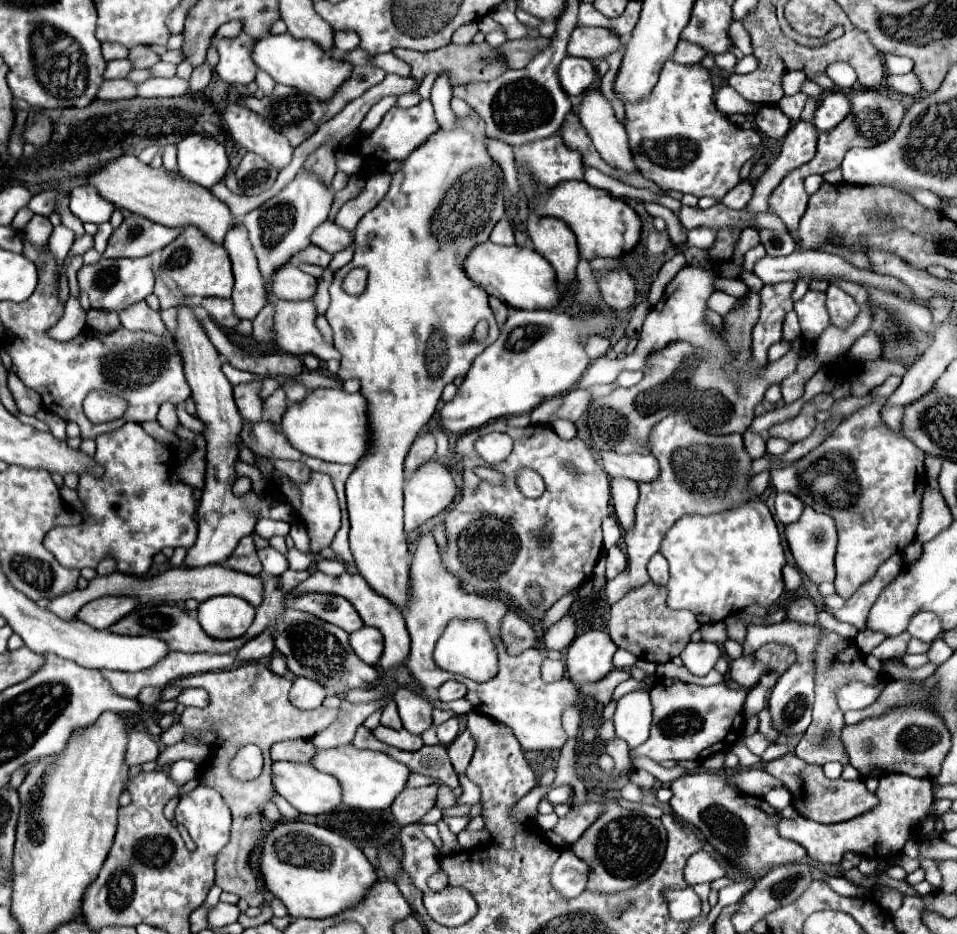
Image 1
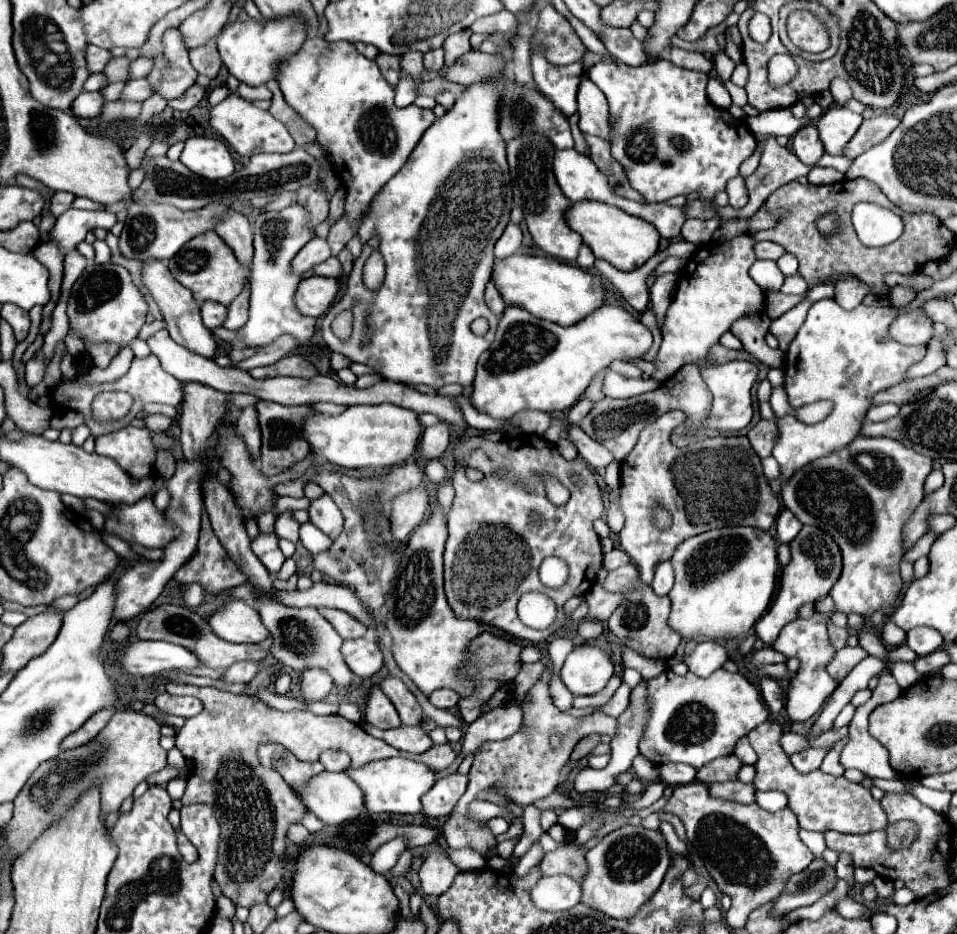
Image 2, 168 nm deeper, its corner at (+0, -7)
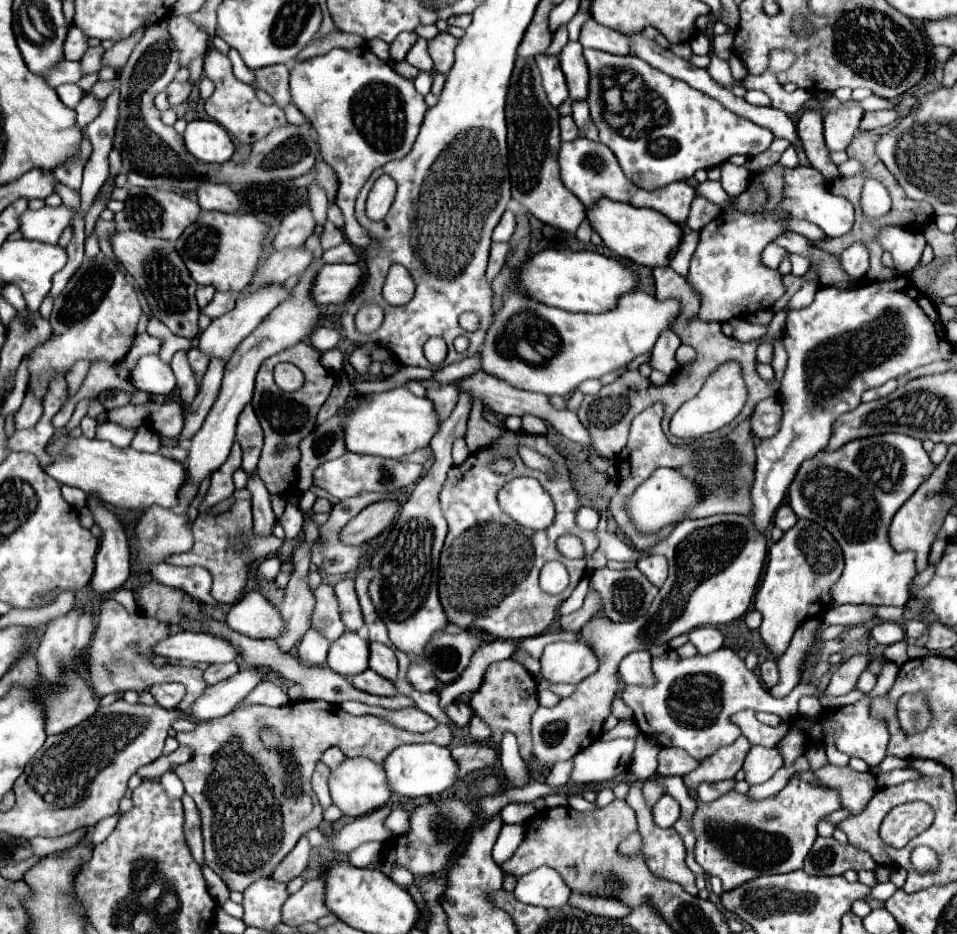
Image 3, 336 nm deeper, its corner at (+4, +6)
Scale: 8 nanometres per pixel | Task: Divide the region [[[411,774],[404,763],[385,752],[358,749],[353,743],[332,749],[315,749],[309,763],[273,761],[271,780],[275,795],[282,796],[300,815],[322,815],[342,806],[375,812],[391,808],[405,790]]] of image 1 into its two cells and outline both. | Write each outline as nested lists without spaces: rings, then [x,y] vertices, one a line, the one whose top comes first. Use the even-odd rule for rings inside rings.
[[[353,743],[332,749],[315,749],[309,763],[319,772],[338,779],[342,789],[342,806],[369,812],[389,810],[394,800],[405,790],[406,781],[411,774],[404,763],[393,760],[385,752],[358,749]]]
[[[273,761],[271,765],[271,780],[275,795],[282,796],[300,815],[322,815],[330,813],[337,808],[342,808],[341,785],[338,779],[329,776],[310,763],[299,763],[289,761]]]

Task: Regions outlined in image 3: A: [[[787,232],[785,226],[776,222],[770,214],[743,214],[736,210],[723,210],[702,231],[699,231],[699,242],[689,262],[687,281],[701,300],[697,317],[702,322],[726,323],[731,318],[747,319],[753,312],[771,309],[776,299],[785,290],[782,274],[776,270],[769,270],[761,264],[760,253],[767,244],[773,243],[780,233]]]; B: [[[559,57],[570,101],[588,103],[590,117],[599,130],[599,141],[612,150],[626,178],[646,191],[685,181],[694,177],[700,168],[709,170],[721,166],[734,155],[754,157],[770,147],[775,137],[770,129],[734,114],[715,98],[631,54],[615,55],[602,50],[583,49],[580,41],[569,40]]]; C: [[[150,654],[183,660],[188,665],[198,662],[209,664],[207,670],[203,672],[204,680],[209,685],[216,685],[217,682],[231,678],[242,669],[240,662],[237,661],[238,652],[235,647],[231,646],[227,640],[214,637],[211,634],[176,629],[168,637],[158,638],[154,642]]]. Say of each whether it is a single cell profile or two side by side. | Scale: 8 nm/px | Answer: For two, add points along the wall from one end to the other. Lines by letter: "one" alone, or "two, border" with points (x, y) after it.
A: one
B: two, border (583, 49), (582, 54), (589, 72), (587, 101)
C: two, border (236, 661), (230, 660), (209, 664)

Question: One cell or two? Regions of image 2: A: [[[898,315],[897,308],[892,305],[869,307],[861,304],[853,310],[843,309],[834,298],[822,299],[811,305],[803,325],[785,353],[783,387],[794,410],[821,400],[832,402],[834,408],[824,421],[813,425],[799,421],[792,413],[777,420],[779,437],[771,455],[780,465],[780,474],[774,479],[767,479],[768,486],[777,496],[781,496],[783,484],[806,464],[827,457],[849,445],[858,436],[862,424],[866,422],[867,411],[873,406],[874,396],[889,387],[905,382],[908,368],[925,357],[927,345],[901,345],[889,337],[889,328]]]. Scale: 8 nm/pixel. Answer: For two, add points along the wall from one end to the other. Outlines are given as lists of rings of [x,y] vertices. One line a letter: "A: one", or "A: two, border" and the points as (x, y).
A: one

